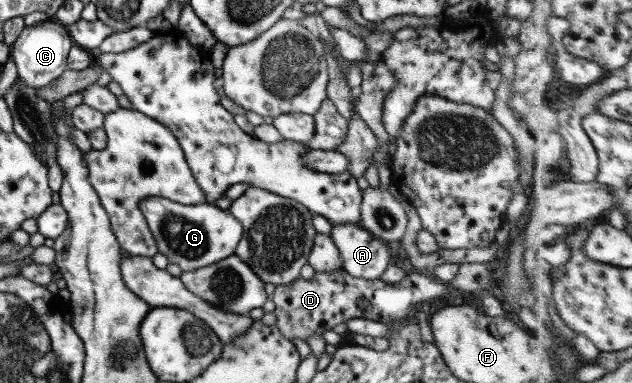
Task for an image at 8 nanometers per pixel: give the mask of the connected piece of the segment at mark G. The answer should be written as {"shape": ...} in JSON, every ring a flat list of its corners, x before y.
{"shape":[[148,197,143,199,139,208,156,239,158,251,166,255,169,263,181,267,183,272,200,269,235,255,238,242,244,234,244,227,229,210,220,209,210,202,182,205,164,197]]}

